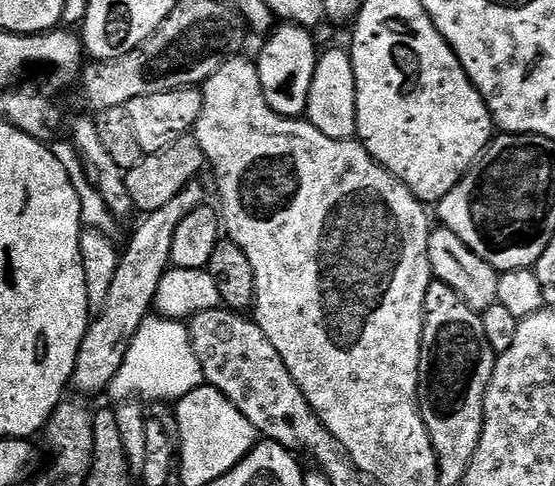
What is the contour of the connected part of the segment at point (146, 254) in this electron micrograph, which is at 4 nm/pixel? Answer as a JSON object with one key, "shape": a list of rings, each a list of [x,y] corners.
{"shape":[[[199,181],[189,184],[185,189],[181,189],[181,193],[177,193],[177,197],[173,197],[173,201],[161,205],[161,209],[146,212],[140,218],[143,220],[140,221],[139,228],[132,233],[127,248],[125,246],[122,248],[117,274],[114,275],[113,286],[109,289],[109,301],[105,305],[105,309],[98,312],[87,324],[87,332],[81,341],[81,349],[77,353],[73,387],[80,391],[80,393],[78,392],[80,396],[99,395],[102,391],[104,394],[110,388],[113,377],[117,377],[121,365],[125,365],[125,353],[129,353],[129,345],[133,341],[133,337],[137,337],[137,329],[141,329],[143,322],[152,314],[157,297],[157,285],[161,285],[161,277],[172,266],[171,250],[177,225],[181,225],[181,221],[185,221],[185,217],[189,213],[193,213],[193,209],[204,206],[205,199],[203,199],[201,184],[202,182]]]}

